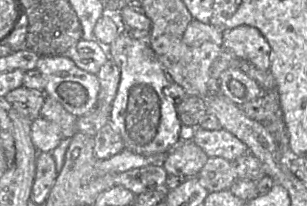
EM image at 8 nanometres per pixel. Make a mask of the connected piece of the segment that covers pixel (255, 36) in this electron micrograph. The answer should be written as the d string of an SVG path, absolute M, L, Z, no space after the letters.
M241 25L223 33L223 46L236 59L248 61L260 70L269 70L272 50L260 31L254 27Z

